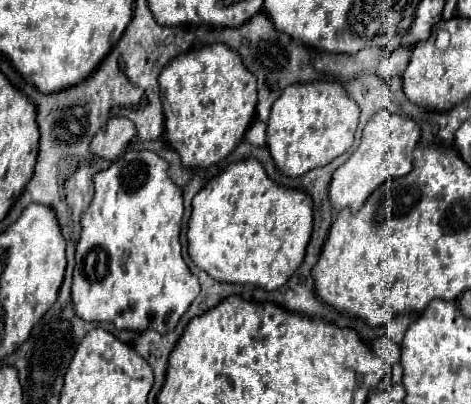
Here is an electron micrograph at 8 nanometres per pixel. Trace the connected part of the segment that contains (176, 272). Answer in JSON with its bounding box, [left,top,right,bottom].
[71,150,199,334]

